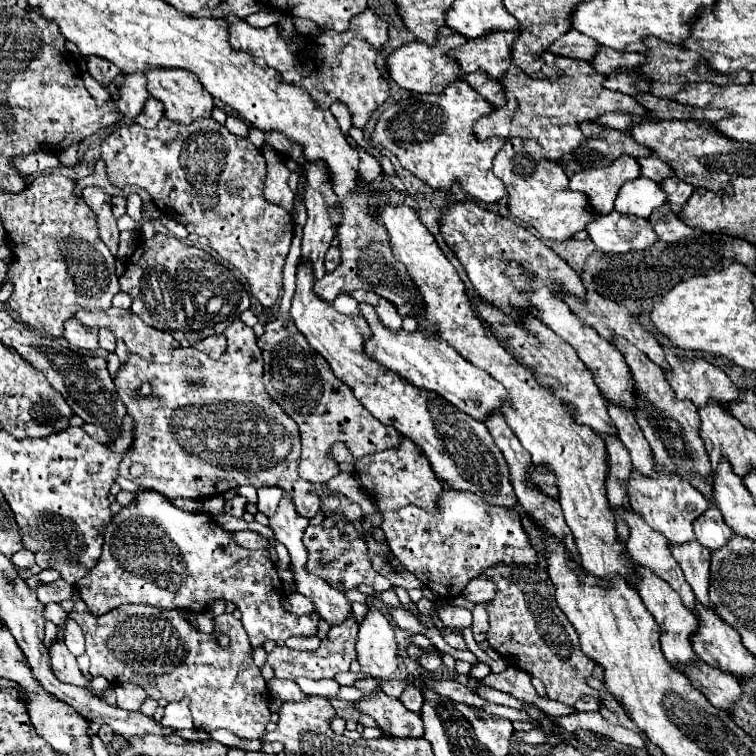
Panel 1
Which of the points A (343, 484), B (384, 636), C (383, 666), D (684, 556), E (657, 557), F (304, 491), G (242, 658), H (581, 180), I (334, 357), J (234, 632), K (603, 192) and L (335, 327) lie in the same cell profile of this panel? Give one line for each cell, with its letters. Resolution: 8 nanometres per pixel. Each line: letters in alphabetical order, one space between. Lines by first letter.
A
B C
D
E
F
G J
H K
I L

